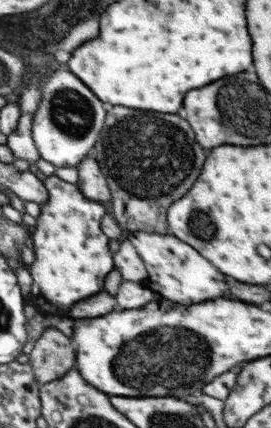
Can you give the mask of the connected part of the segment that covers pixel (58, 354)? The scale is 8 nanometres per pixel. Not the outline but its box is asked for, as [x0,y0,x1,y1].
[30,328,77,384]

